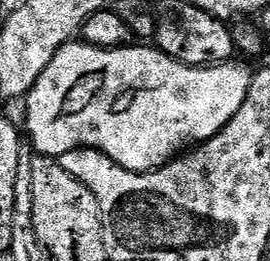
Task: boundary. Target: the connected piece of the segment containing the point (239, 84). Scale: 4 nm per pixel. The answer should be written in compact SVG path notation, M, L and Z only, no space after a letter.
M75 41L61 47L56 53L56 57L52 57L48 69L44 69L44 73L40 73L40 77L29 95L25 96L26 127L24 123L24 131L28 136L29 146L33 147L35 152L42 157L57 157L77 147L96 147L124 169L129 171L156 171L159 167L166 166L171 159L177 159L191 145L201 145L216 133L220 133L224 129L224 125L228 125L228 121L232 121L232 117L236 117L240 105L244 105L244 101L248 97L251 78L251 68L241 67L238 61L219 63L212 67L188 67L186 64L173 59L171 55L165 55L164 52L150 45L127 45L111 49L108 47L92 47L85 41Z

